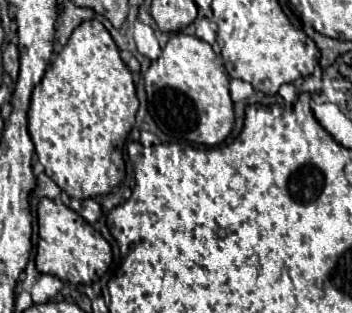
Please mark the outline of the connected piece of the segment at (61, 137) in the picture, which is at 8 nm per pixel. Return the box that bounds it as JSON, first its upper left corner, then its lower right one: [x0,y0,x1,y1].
[29,19,139,199]

